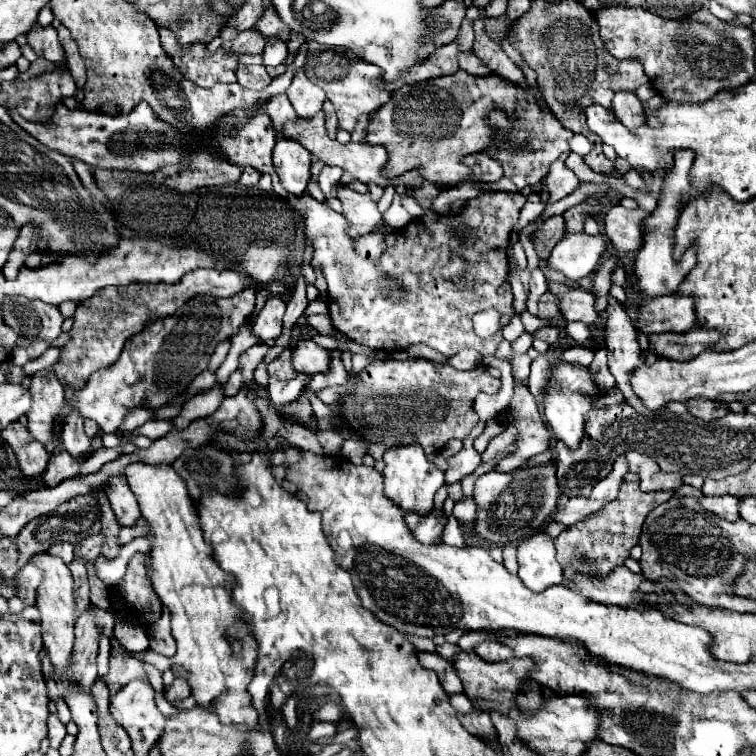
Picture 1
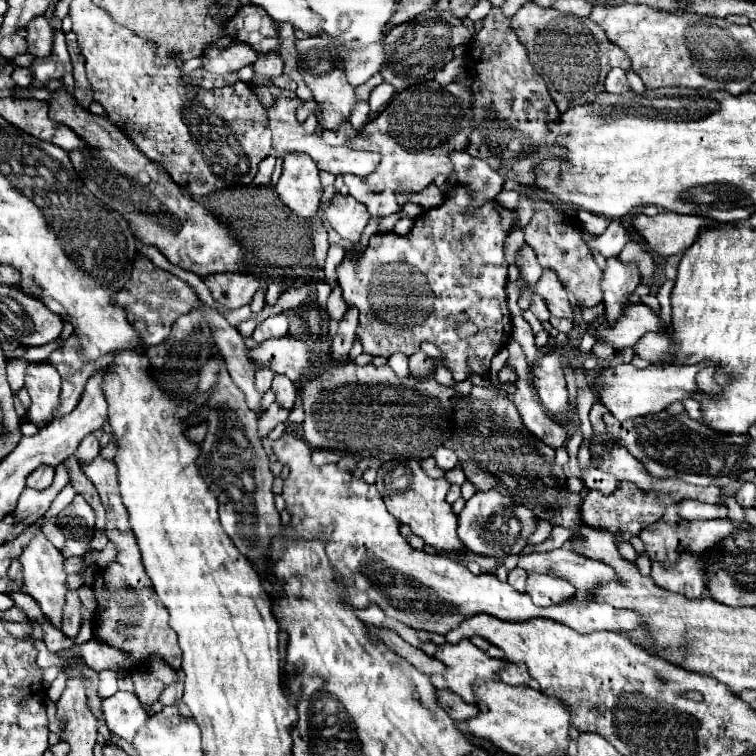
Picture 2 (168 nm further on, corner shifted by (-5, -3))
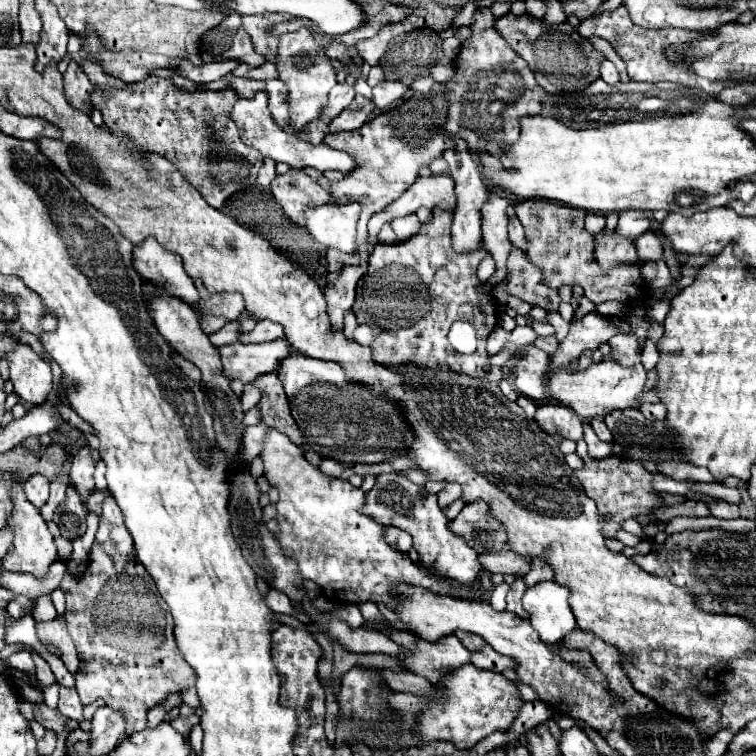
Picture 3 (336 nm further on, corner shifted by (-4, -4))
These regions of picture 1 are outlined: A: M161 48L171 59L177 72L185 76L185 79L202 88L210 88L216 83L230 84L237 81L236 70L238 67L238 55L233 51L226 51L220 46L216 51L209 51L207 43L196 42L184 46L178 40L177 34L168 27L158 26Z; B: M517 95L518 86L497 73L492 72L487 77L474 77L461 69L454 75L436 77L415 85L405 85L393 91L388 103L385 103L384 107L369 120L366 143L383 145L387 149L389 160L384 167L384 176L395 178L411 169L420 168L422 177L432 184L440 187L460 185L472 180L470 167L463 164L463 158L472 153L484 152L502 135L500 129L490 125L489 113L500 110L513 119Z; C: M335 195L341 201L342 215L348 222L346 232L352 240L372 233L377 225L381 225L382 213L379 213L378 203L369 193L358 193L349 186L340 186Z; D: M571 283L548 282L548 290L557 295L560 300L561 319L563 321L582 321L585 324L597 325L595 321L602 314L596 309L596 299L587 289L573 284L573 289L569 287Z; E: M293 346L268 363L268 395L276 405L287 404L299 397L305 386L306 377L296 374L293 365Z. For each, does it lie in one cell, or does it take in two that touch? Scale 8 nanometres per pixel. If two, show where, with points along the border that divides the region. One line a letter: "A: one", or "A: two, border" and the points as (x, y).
A: one
B: one
C: one
D: one
E: two, border (296, 375), (288, 379), (272, 374), (268, 376)

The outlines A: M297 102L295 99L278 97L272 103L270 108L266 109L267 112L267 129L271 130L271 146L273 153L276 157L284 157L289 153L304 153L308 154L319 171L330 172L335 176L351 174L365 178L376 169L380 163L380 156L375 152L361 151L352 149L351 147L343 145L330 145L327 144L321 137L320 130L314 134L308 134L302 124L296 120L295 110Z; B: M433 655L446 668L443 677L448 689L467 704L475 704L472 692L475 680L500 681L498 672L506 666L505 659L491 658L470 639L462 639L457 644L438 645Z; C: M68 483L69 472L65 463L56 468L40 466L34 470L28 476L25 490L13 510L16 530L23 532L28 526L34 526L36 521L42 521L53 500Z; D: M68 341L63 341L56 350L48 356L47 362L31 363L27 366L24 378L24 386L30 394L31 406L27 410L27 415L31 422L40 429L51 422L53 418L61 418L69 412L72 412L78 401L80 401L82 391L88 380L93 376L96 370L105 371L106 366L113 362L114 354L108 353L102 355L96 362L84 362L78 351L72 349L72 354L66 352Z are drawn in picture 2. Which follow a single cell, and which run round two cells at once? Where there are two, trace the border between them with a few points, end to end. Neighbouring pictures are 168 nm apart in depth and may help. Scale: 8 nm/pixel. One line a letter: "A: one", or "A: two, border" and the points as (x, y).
A: one
B: one
C: two, border (55, 468), (51, 483), (44, 489), (39, 490), (26, 487)
D: two, border (46, 363), (49, 363), (60, 374), (60, 391), (57, 405), (52, 412), (53, 417)

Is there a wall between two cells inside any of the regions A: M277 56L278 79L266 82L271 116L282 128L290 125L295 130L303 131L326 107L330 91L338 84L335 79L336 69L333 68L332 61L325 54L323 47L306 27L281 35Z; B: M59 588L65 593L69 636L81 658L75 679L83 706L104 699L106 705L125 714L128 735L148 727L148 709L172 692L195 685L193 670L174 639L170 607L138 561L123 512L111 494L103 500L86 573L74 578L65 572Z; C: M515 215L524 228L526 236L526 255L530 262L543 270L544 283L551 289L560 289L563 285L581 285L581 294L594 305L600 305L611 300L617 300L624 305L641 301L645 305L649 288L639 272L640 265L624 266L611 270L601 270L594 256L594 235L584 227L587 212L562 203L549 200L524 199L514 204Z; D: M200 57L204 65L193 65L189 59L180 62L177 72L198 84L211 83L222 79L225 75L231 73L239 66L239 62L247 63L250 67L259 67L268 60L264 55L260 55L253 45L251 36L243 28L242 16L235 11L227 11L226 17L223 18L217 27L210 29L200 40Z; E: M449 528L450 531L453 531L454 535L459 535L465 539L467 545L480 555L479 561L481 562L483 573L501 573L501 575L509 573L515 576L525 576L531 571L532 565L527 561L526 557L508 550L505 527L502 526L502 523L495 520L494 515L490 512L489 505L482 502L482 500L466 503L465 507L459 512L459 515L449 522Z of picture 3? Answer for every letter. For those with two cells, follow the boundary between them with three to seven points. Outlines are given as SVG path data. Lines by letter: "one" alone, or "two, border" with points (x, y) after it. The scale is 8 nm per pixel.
A: two, border (278, 77), (287, 90), (287, 102), (289, 105), (288, 122), (290, 124)
B: one
C: one
D: two, border (205, 62), (226, 58), (232, 58), (238, 62)
E: two, border (507, 550), (483, 552), (480, 555)

